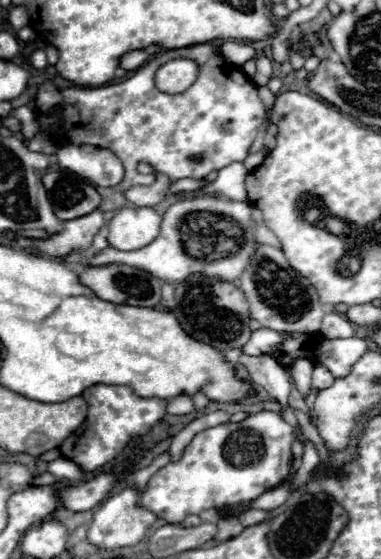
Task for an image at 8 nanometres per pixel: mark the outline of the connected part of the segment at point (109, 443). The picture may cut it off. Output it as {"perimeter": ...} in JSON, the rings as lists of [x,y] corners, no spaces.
{"perimeter":[[[92,385],[82,393],[90,411],[90,425],[84,425],[78,435],[70,435],[62,445],[60,453],[74,461],[84,473],[92,473],[112,461],[134,435],[144,435],[148,429],[164,417],[166,401],[142,399],[132,393],[130,387],[114,385]]]}

